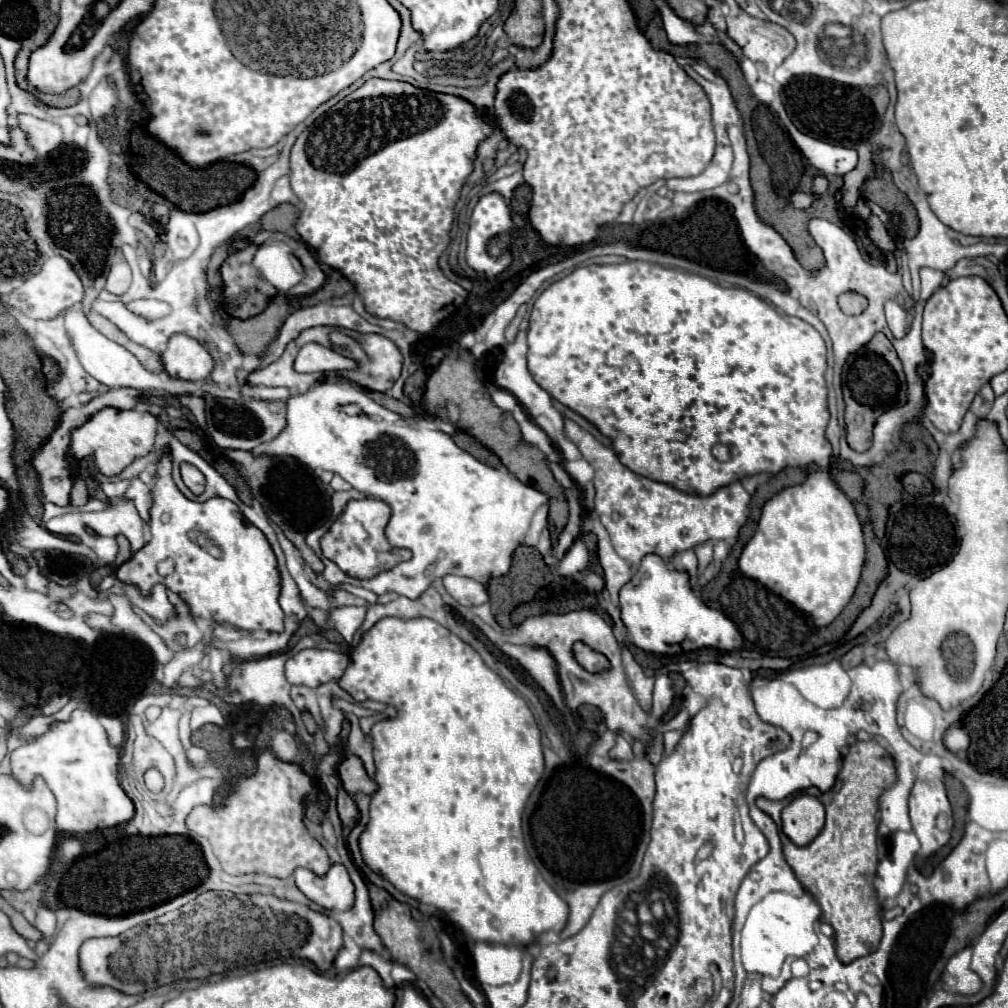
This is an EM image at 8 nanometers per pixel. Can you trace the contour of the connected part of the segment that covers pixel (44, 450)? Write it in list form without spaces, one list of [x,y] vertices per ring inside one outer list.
[[[117,389],[117,391],[107,391],[103,395],[97,395],[93,401],[89,401],[87,405],[79,407],[79,409],[67,409],[61,417],[61,423],[59,427],[53,431],[53,435],[49,437],[49,441],[39,449],[39,453],[35,455],[33,459],[33,467],[37,469],[39,473],[39,479],[41,479],[41,491],[43,491],[43,497],[45,501],[51,501],[55,505],[67,505],[69,503],[69,493],[71,493],[71,487],[73,487],[73,481],[77,477],[75,471],[71,471],[73,467],[73,459],[69,459],[69,443],[71,443],[71,431],[81,427],[83,423],[87,423],[97,411],[109,407],[109,405],[115,405],[115,407],[121,407],[121,409],[131,409],[135,407],[135,403],[139,401],[139,395],[143,391],[133,391],[133,389]]]

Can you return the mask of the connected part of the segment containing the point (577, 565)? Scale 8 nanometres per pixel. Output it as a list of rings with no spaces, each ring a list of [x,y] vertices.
[[[577,539],[569,547],[569,551],[565,553],[565,557],[561,559],[557,571],[559,571],[559,575],[575,575],[575,573],[583,571],[587,567],[587,563],[589,563],[587,547],[585,547],[585,543],[581,539]]]

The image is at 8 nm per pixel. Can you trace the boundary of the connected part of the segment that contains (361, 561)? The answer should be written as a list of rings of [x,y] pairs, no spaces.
[[[359,499],[349,501],[341,517],[331,525],[329,533],[321,539],[323,555],[331,561],[335,561],[347,575],[359,577],[359,579],[371,579],[377,573],[383,573],[391,567],[395,567],[401,561],[407,561],[411,557],[409,549],[391,547],[385,537],[385,527],[389,523],[391,507],[385,501],[379,499]]]

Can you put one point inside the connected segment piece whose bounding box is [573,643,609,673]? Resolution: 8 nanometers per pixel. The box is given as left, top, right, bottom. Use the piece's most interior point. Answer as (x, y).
(592, 661)

